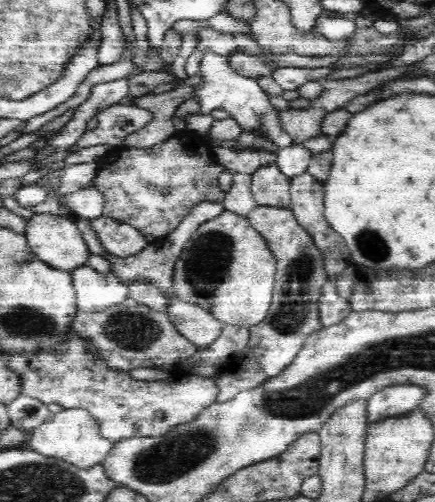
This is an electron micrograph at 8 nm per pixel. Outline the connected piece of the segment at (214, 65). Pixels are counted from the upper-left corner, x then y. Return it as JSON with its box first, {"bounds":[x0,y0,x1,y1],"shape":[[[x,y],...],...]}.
{"bounds":[191,54,293,148],"shape":[[[223,54],[204,55],[200,63],[201,81],[195,85],[191,98],[199,98],[199,114],[210,115],[217,109],[225,110],[237,122],[242,132],[259,130],[263,138],[271,140],[280,148],[293,144],[293,140],[281,126],[280,113],[269,101],[268,94],[259,86],[257,79],[239,75]]]}

